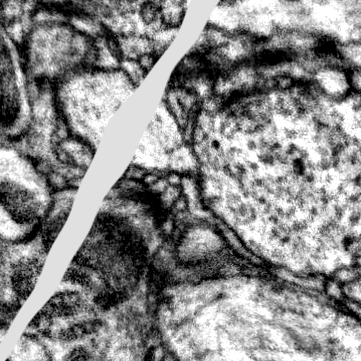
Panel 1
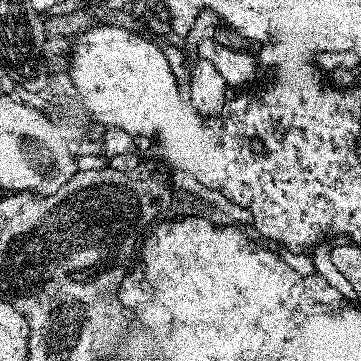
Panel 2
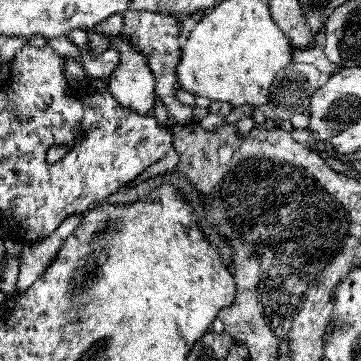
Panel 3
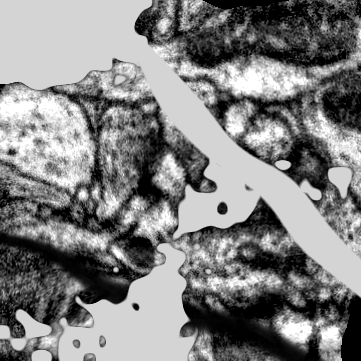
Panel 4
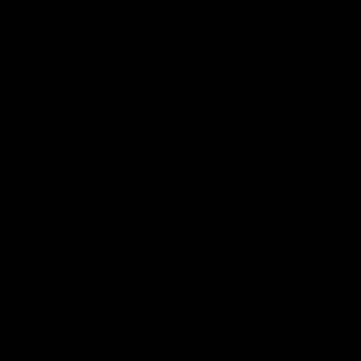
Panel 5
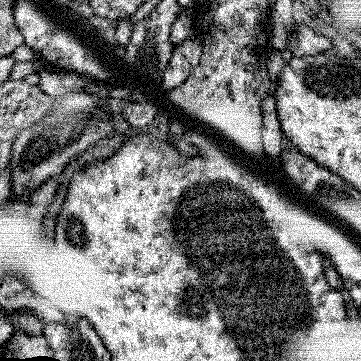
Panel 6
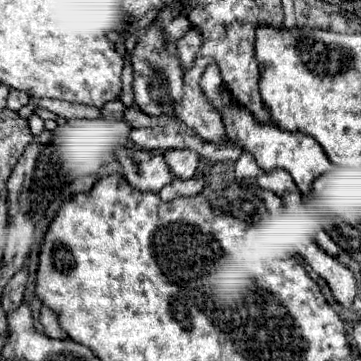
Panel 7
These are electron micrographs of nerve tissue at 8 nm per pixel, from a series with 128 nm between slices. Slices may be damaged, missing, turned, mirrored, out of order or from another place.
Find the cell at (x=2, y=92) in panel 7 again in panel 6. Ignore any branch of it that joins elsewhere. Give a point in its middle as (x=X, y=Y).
(x=23, y=69)

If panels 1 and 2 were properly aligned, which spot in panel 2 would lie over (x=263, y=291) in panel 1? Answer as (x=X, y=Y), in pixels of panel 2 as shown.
(x=255, y=267)

